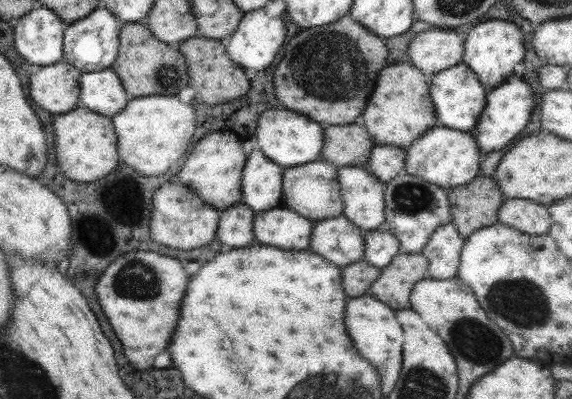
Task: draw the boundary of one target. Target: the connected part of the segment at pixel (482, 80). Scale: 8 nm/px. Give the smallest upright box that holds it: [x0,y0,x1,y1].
[460,19,525,88]

